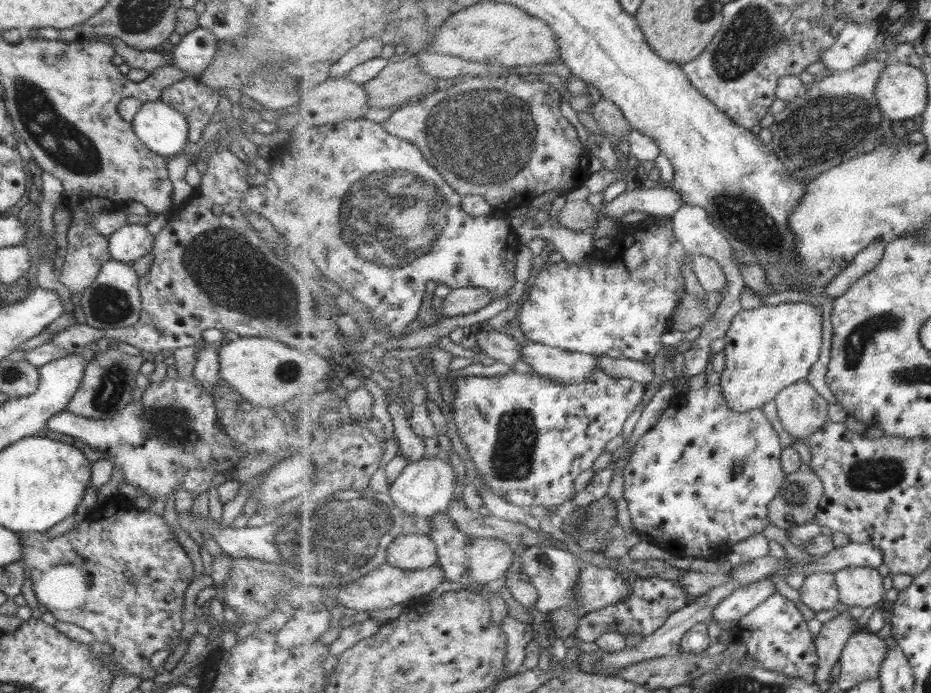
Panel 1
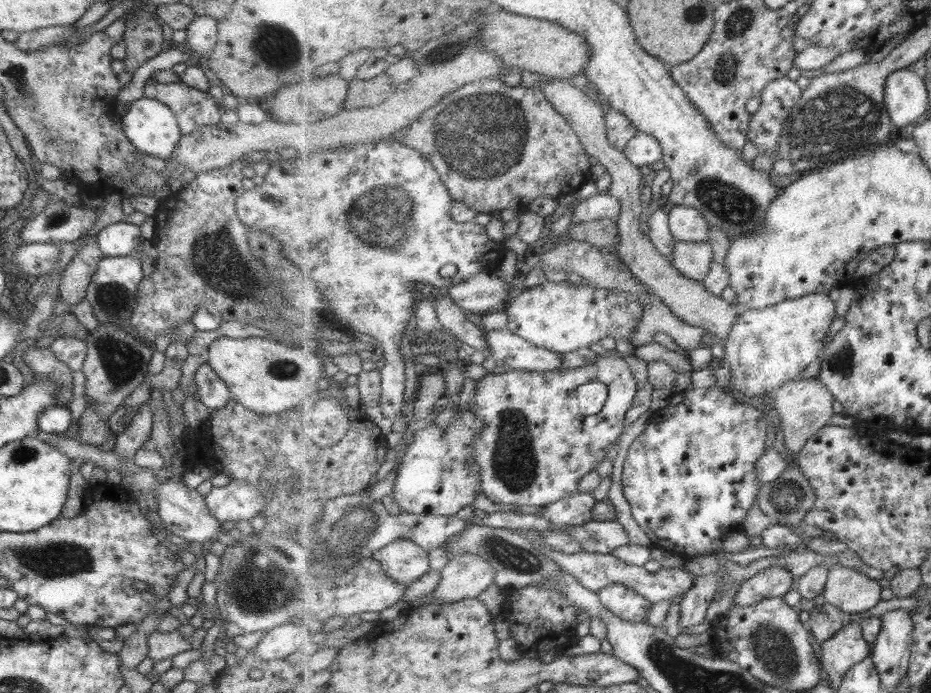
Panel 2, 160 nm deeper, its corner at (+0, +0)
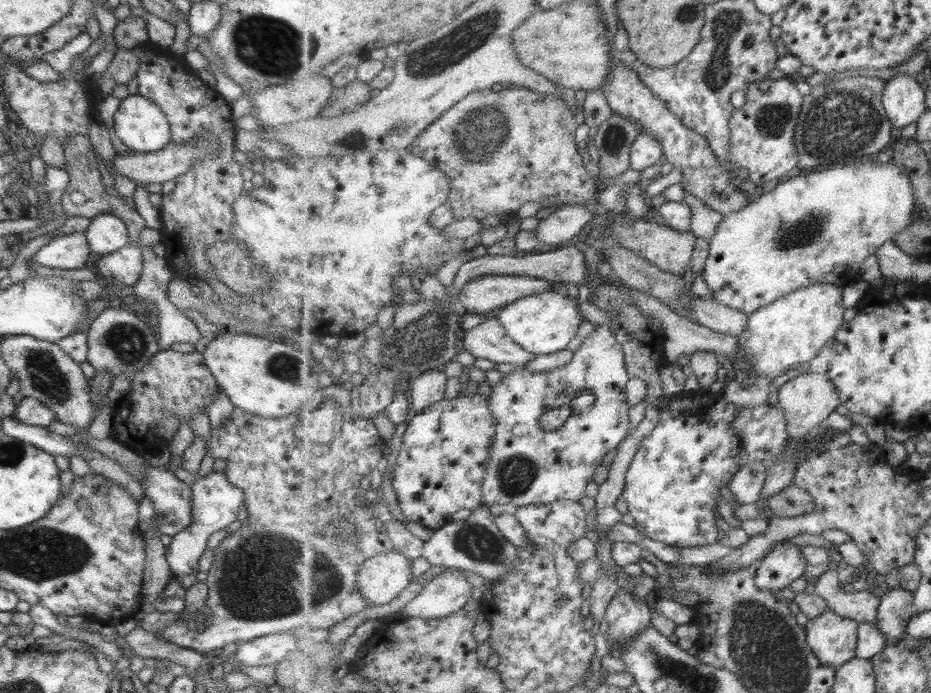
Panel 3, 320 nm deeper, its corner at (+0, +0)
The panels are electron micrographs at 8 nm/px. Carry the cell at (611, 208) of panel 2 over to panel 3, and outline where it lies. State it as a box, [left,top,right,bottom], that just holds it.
[534,204,595,245]

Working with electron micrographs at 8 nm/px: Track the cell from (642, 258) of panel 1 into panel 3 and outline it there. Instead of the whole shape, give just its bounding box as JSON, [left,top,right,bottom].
[494,290,583,355]

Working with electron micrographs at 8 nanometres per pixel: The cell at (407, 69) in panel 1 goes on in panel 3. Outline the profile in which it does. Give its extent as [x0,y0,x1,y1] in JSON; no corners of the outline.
[319,79,371,118]

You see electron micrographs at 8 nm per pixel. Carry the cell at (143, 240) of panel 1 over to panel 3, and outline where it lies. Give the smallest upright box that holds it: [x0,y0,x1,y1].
[83,214,128,258]

